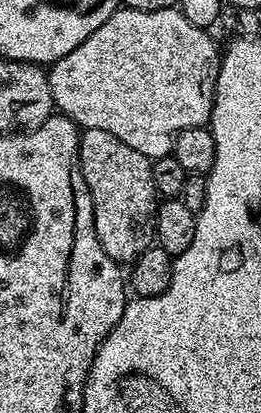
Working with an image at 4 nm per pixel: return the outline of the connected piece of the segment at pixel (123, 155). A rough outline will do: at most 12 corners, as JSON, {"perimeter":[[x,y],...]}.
{"perimeter":[[105,129],[79,137],[101,249],[155,242],[152,160]]}

